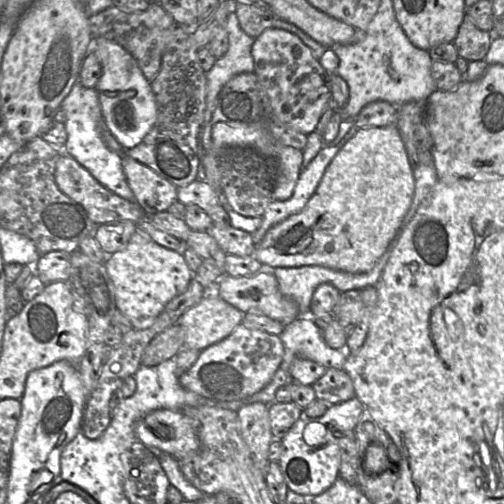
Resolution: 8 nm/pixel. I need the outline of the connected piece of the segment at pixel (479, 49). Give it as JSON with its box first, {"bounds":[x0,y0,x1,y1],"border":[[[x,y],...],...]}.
{"bounds":[453,14,493,62],"border":[[[465,14],[453,43],[458,55],[470,62],[485,58],[493,38],[492,32],[477,28],[469,16]]]}

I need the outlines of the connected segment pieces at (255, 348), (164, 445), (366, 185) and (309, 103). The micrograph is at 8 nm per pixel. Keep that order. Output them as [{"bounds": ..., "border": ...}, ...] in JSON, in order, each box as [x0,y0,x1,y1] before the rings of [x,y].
[{"bounds":[179,323,284,401],"border":[[[242,323],[227,338],[200,351],[193,366],[179,376],[179,383],[186,390],[211,400],[237,401],[262,390],[281,367],[283,357],[284,345],[279,336],[249,329]]]},{"bounds":[134,411,199,460],"border":[[[152,411],[136,423],[134,430],[137,438],[148,448],[167,453],[176,460],[199,449],[196,421],[183,411]]]},{"bounds":[253,125,415,274],"border":[[[395,125],[385,127],[358,128],[358,132],[352,137],[335,155],[326,168],[324,175],[306,206],[298,213],[291,215],[277,225],[271,227],[261,242],[255,246],[253,257],[266,269],[277,267],[301,267],[301,266],[323,266],[333,270],[345,271],[352,274],[369,272],[378,259],[389,249],[396,240],[403,224],[404,218],[413,202],[415,190],[415,178],[410,165],[404,143]]]},{"bounds":[253,27,331,135],"border":[[[270,27],[254,38],[253,72],[271,105],[271,122],[292,126],[308,135],[316,130],[322,110],[331,101],[329,75],[310,49],[293,33]]]}]

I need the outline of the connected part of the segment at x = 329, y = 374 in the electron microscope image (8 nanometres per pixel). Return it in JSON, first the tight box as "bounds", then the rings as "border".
{"bounds":[312,368,356,404],"border":[[[328,368],[312,387],[316,399],[338,404],[356,397],[353,382],[344,369]]]}

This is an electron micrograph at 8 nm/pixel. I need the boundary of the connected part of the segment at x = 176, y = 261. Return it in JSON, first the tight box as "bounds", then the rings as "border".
{"bounds":[105,230,194,330],"border":[[[139,230],[124,250],[107,257],[105,266],[115,287],[118,310],[138,330],[149,328],[166,305],[187,290],[194,277],[182,254],[157,244]]]}

